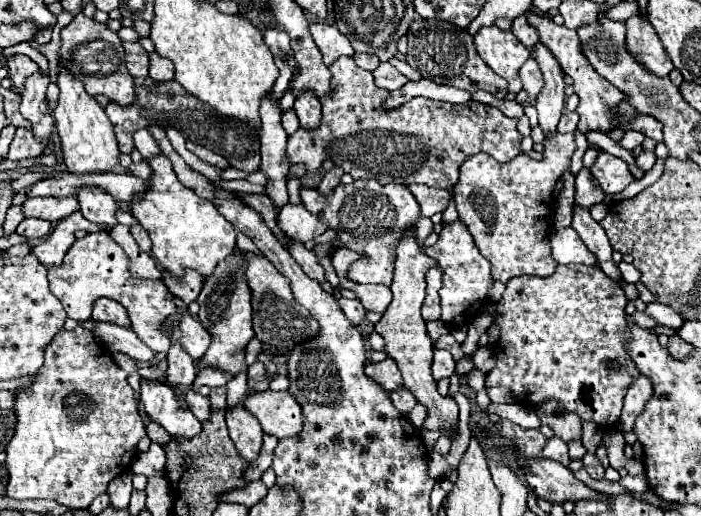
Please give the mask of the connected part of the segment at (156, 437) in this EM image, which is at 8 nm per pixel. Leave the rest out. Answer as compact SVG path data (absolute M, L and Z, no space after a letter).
M143 413L143 417L145 417L145 421L147 421L147 437L151 439L151 441L155 441L155 443L159 443L161 447L163 445L167 445L167 441L171 439L171 435L157 423L157 421L153 421L147 413Z

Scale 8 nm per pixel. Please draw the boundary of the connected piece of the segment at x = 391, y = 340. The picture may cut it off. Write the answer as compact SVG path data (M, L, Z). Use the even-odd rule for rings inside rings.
M405 233L397 247L397 261L395 261L395 275L391 283L393 301L383 313L381 321L375 323L375 331L385 339L385 351L391 359L395 359L401 375L403 385L415 395L415 399L427 409L427 419L423 423L429 431L439 431L449 437L449 441L457 439L457 403L451 397L443 397L437 391L437 383L431 375L431 363L433 363L433 343L427 335L425 321L421 317L421 303L425 299L425 273L429 267L433 267L435 261L427 257L417 241L415 233Z

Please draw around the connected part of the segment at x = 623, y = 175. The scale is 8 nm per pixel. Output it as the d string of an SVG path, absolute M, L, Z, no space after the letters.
M601 153L597 157L595 165L591 167L591 173L599 181L601 189L607 195L621 193L633 181L633 175L631 175L627 163L621 161L619 157L609 155L609 153Z

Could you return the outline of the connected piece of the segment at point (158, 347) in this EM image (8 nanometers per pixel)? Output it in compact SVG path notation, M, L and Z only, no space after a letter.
M87 233L83 239L75 239L71 249L65 253L65 261L61 265L53 265L53 269L47 267L47 273L49 289L63 303L67 317L77 321L91 319L91 307L97 297L115 299L127 309L131 329L137 333L137 337L141 337L141 341L153 349L153 353L169 353L169 337L159 331L159 325L169 313L175 313L177 307L171 301L163 281L135 279L129 275L127 255L109 233Z

